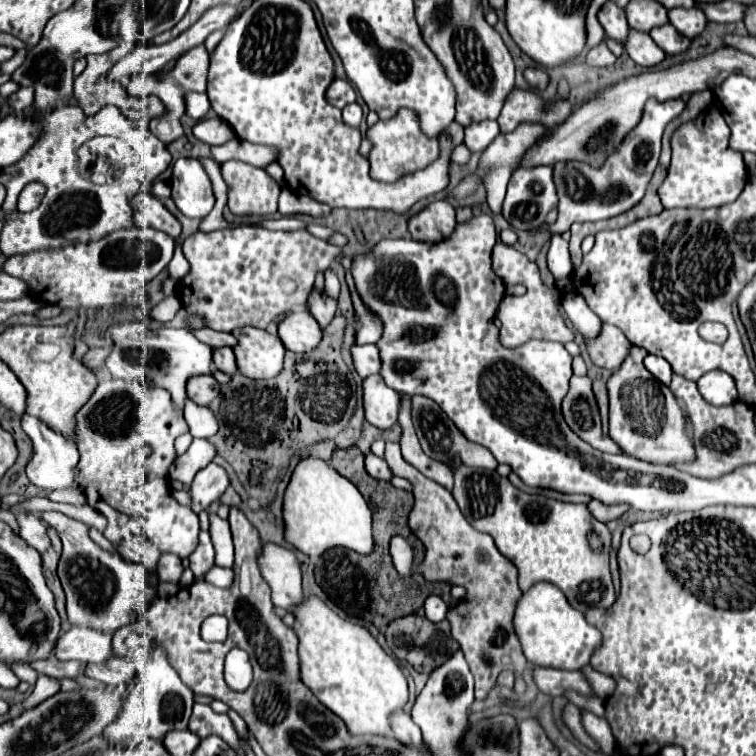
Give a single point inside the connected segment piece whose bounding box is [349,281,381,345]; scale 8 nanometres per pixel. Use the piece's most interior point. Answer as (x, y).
(369, 331)

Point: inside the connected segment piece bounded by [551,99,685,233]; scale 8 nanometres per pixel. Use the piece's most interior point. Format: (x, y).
(586, 193)

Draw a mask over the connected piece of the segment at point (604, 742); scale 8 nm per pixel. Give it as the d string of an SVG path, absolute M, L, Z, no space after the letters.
M583 711L583 727L585 727L585 731L601 745L603 753L607 753L607 755L613 755L613 753L615 753L613 735L611 735L611 729L609 729L607 721L599 719L599 717L593 715L593 713Z

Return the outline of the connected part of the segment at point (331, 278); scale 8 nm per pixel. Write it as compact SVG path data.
M327 269L327 273L325 273L325 291L335 299L339 297L339 281L337 281L337 275L333 269Z

